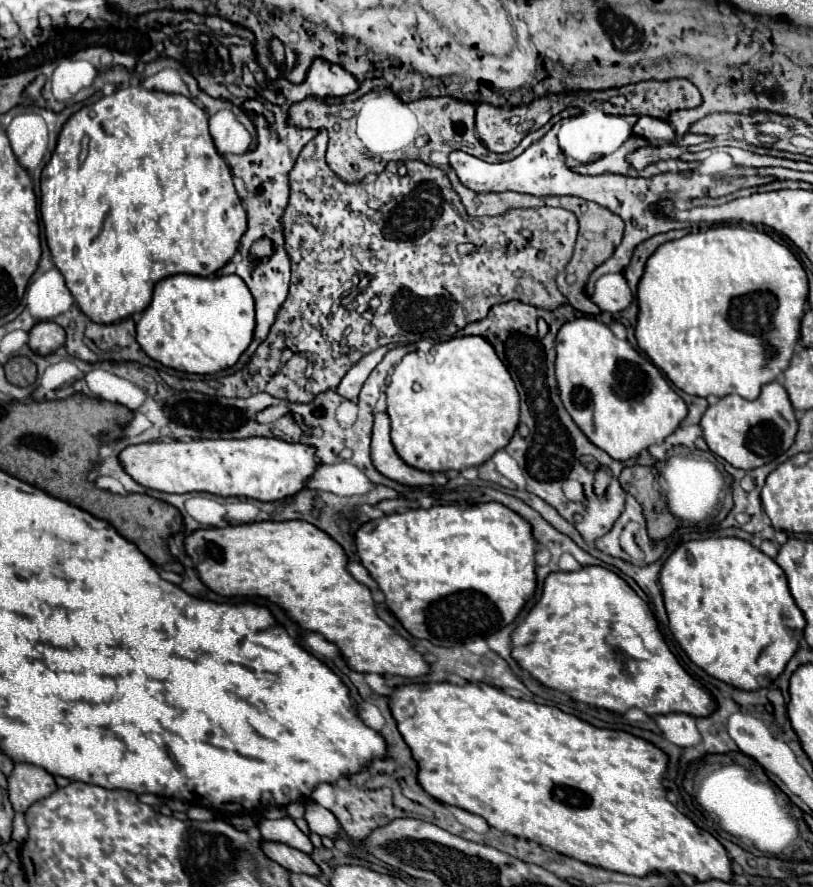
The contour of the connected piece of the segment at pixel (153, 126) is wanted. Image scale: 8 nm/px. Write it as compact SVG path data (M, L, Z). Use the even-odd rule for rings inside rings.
M137 84L137 86L127 86L121 90L115 90L111 96L103 96L93 106L83 107L65 122L65 126L59 134L59 140L57 140L57 148L41 174L41 218L43 218L45 238L47 238L53 262L61 270L61 274L67 282L67 288L71 290L73 298L77 300L79 308L93 322L111 324L111 322L127 318L135 312L143 312L151 302L155 282L167 278L167 276L173 276L173 274L193 274L193 276L215 274L237 252L239 240L247 230L247 214L241 206L241 198L235 192L233 174L231 174L227 162L223 160L223 156L215 150L215 144L213 144L209 128L207 128L207 120L209 118L207 118L205 110L199 108L195 102L191 102L191 98L187 98L183 94L165 94L165 92L157 92L157 90L147 90L143 84ZM89 108L93 108L95 118L99 122L95 118L91 118ZM85 136L89 136L87 158L85 158L87 166L79 166L81 140Z

